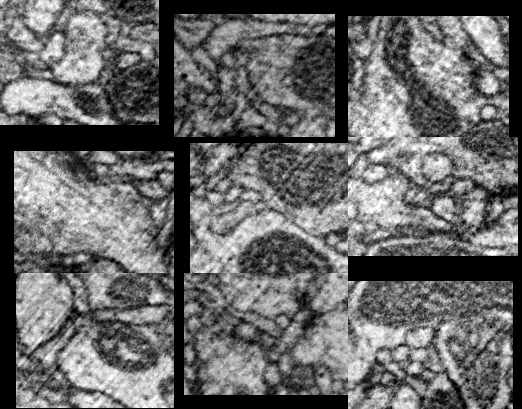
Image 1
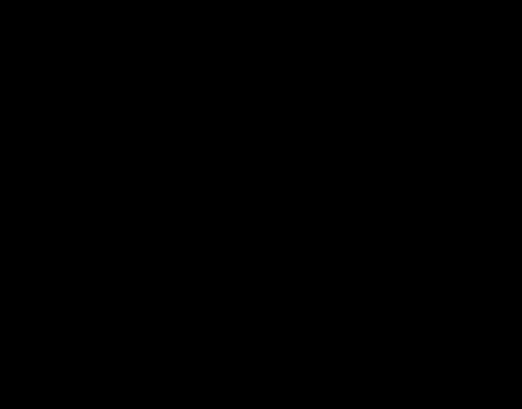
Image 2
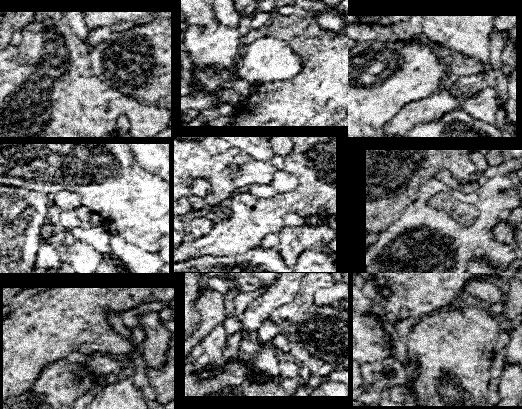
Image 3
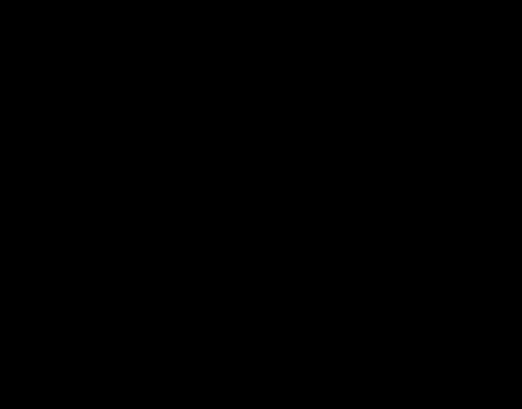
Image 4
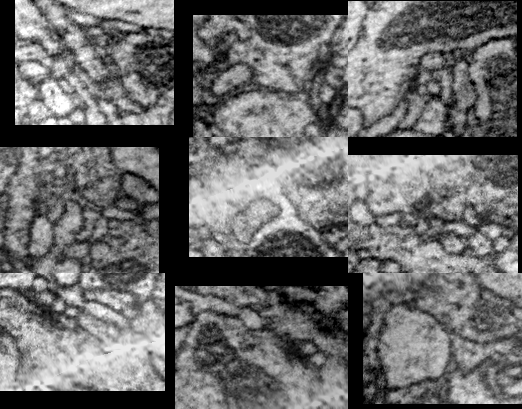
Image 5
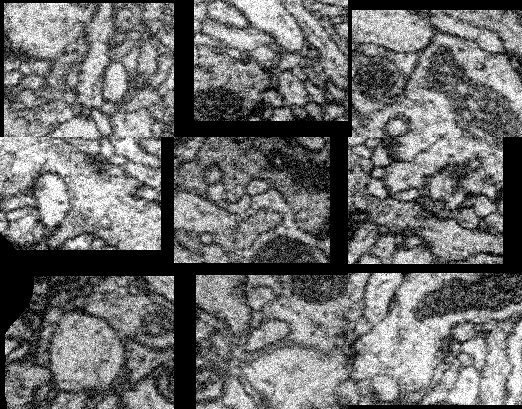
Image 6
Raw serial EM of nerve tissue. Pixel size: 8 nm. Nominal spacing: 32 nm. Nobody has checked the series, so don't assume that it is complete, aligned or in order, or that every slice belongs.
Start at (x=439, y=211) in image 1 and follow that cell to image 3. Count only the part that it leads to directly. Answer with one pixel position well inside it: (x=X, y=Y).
(x=200, y=226)

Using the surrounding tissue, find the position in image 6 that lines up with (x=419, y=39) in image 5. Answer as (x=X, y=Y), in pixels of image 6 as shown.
(x=454, y=310)

